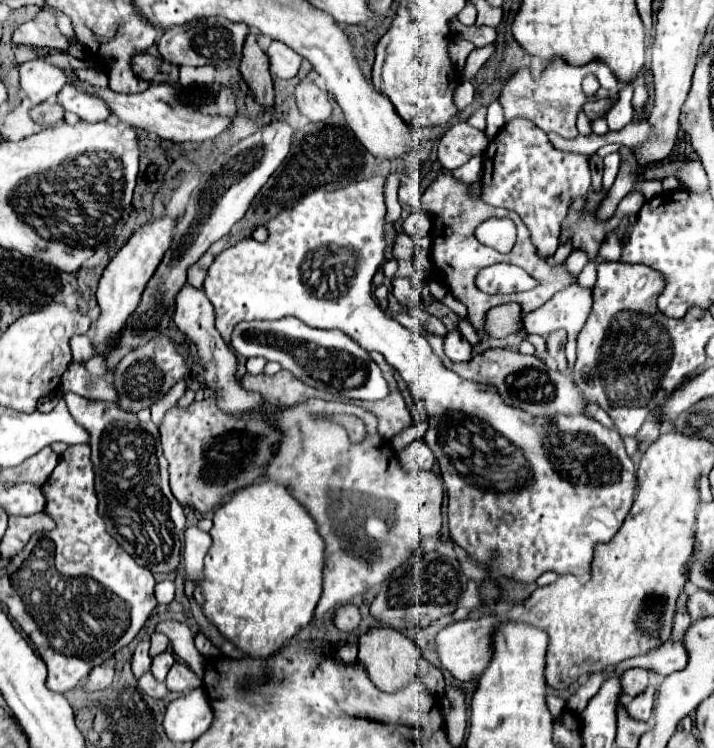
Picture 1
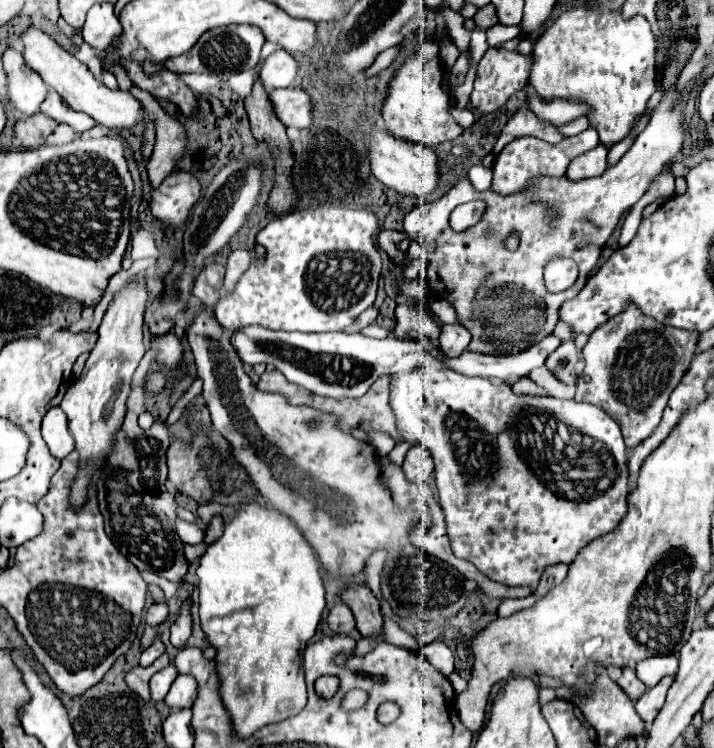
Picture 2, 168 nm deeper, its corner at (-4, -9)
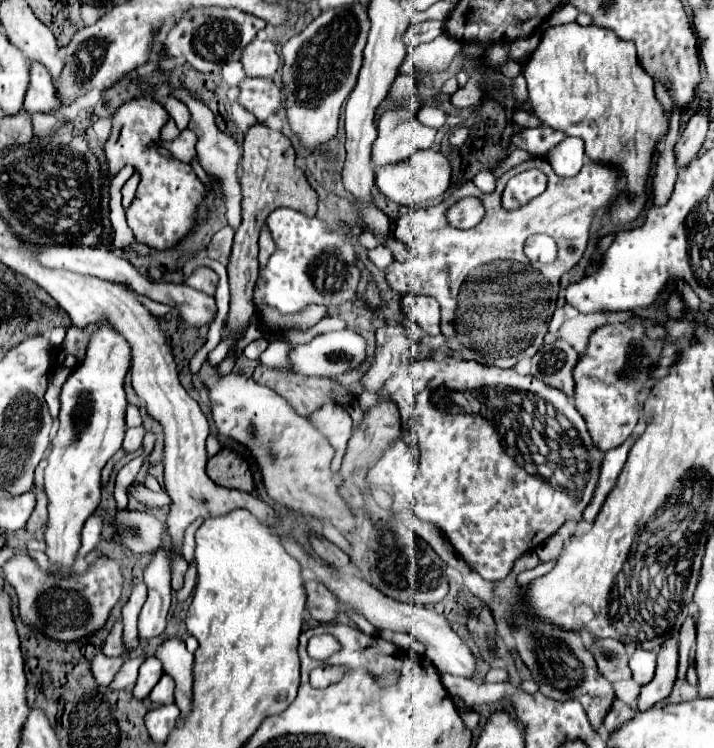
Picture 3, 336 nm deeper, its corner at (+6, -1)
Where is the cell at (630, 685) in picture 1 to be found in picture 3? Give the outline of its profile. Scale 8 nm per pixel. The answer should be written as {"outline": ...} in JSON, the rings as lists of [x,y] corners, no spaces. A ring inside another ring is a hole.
{"outline":[[[596,638],[588,650],[594,656],[600,674],[606,680],[618,682],[618,680],[632,678],[630,668],[628,668],[628,652],[620,640]]]}

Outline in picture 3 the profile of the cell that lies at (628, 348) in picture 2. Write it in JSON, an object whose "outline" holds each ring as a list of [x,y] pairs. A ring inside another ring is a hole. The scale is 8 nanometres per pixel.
{"outline":[[[634,320],[630,324],[606,324],[600,326],[598,330],[592,332],[590,336],[590,344],[586,354],[580,358],[578,366],[574,368],[574,380],[576,380],[576,394],[574,394],[574,402],[578,412],[582,414],[586,428],[590,432],[590,436],[594,438],[594,446],[606,454],[612,448],[618,448],[634,430],[634,426],[638,424],[638,394],[650,386],[650,372],[652,372],[652,364],[658,360],[660,350],[662,350],[662,340],[652,342],[646,338],[644,334],[644,324],[640,320]]]}

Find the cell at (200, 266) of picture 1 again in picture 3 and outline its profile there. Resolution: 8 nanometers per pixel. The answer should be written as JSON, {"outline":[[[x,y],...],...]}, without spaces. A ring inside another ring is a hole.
{"outline":[[[200,266],[194,270],[194,274],[186,280],[188,286],[200,290],[200,292],[206,292],[208,296],[214,296],[216,292],[216,284],[218,284],[218,274],[212,270],[212,268],[206,268],[206,266]]]}

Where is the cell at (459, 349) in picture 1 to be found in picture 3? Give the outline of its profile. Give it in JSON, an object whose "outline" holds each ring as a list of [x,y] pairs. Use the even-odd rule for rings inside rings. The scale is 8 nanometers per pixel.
{"outline":[[[416,292],[404,294],[402,310],[406,318],[422,328],[428,336],[440,336],[440,308],[434,298]]]}

